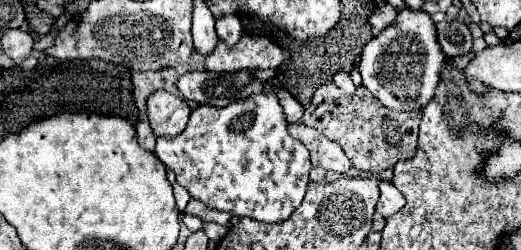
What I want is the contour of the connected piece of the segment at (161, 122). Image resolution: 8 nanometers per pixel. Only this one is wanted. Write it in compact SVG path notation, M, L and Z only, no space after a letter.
M156 90L148 98L148 120L156 136L176 136L186 128L190 106L184 98L166 90Z

